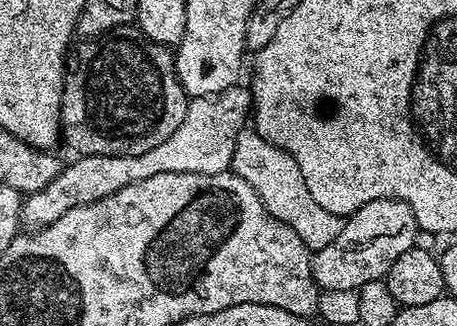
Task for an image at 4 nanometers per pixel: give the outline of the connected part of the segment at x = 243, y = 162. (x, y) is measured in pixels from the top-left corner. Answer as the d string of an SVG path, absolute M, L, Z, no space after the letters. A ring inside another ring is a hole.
M248 125L241 133L237 133L237 141L233 145L233 157L230 170L261 201L261 205L277 221L289 225L301 237L303 244L313 253L325 249L337 233L341 233L344 220L338 215L329 213L329 209L321 209L313 197L309 197L309 189L305 189L305 177L301 177L301 169L297 169L297 161L288 151L281 150L277 145L265 141L255 132L254 126Z

